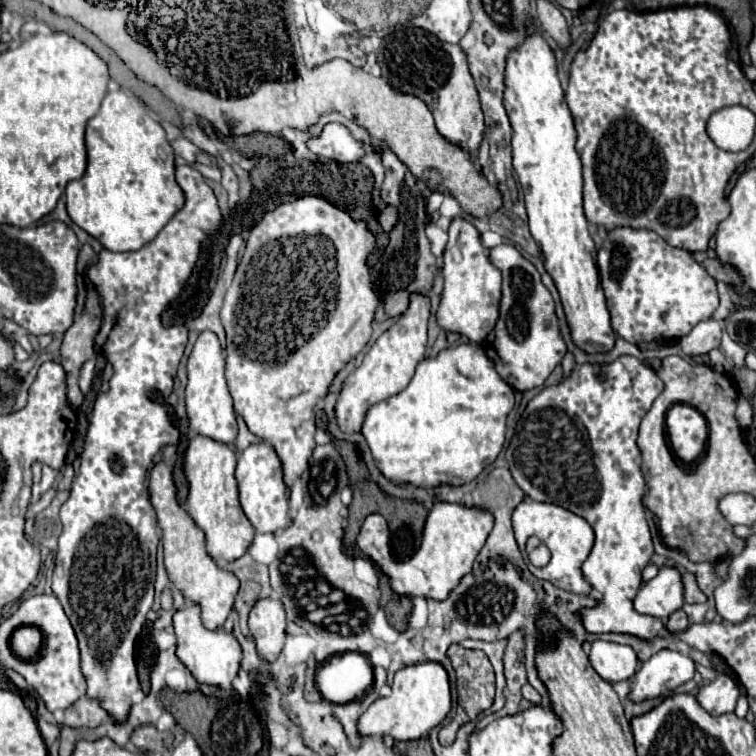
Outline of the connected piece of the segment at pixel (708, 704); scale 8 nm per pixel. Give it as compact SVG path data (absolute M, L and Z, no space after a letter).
M719 675L715 681L703 685L697 695L699 705L711 715L733 713L737 699L739 699L739 687L727 675Z

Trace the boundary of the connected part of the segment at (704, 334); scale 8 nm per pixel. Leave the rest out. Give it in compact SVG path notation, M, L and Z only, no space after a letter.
M713 319L701 321L691 329L689 335L681 339L681 349L685 355L703 355L721 343L721 325Z

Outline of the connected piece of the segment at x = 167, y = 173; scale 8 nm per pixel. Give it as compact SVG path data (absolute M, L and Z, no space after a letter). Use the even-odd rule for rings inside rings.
M119 89L107 93L99 113L89 119L85 131L87 145L87 171L81 179L71 181L67 185L67 213L69 217L85 229L89 235L101 241L101 245L109 251L137 251L167 225L167 221L183 207L183 191L175 183L175 153L169 145L165 129L161 123L149 113L147 105Z

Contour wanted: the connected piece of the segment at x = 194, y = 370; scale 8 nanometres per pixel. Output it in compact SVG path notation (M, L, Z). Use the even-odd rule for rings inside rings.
M203 331L197 337L187 361L187 375L189 375L189 383L185 389L185 403L187 403L187 419L191 429L215 441L233 443L237 437L237 421L225 381L225 351L213 331Z

